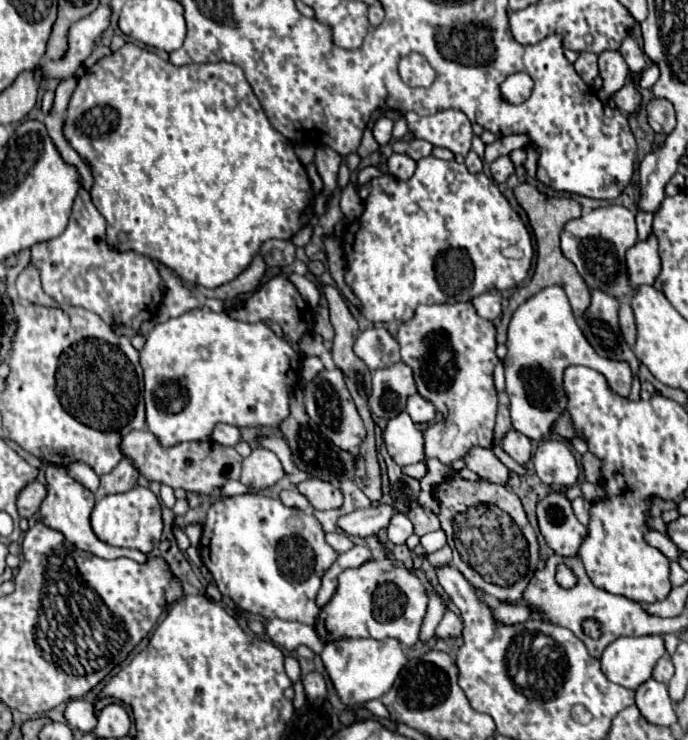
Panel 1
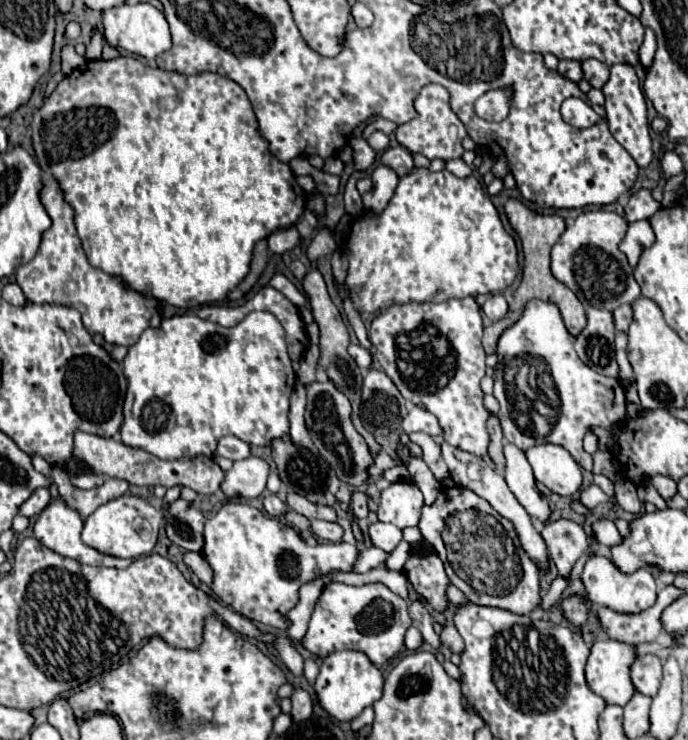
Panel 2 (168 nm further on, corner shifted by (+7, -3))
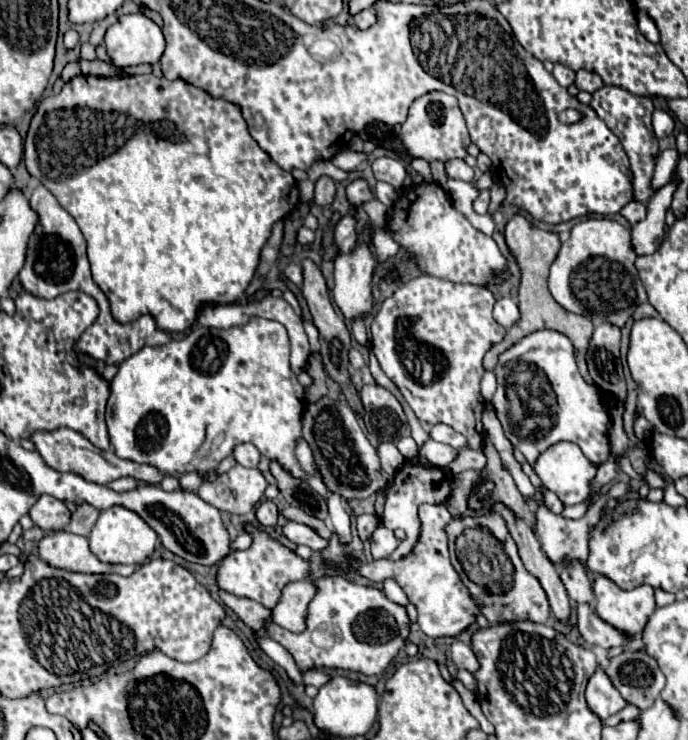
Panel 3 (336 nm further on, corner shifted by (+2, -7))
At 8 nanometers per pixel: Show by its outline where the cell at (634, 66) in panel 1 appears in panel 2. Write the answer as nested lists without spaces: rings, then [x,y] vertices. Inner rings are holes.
[[[621,62],[611,66],[611,78],[603,88],[605,94],[605,112],[607,112],[607,124],[615,140],[633,156],[633,160],[645,168],[651,158],[651,138],[649,138],[649,124],[647,124],[647,106],[645,106],[645,96],[639,86],[639,78],[635,74],[633,64]]]

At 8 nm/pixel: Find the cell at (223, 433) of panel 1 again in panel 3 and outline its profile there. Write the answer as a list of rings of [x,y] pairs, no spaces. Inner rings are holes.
[[[240,444],[234,450],[234,458],[238,460],[238,464],[242,464],[246,468],[256,468],[260,462],[260,452],[254,444]]]

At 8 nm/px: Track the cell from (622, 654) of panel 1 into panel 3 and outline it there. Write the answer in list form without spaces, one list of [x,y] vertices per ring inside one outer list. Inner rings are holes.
[[[598,668],[594,672],[594,676],[588,680],[586,702],[588,702],[588,708],[600,720],[606,720],[606,718],[618,714],[626,706],[626,700],[622,700],[622,696],[618,696],[618,690],[610,684],[610,678],[606,676],[606,672],[602,668]]]

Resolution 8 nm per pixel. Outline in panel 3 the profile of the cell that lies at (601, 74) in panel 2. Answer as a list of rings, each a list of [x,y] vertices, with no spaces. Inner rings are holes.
[[[578,70],[578,72],[576,72],[576,80],[574,80],[574,84],[576,84],[578,90],[586,90],[586,92],[590,92],[590,94],[604,86],[600,76],[594,76],[592,72],[586,72],[586,70]]]

